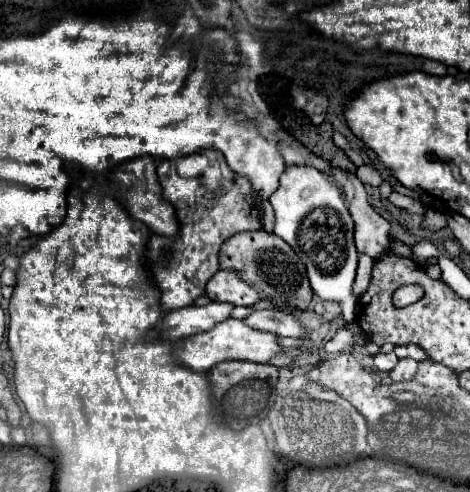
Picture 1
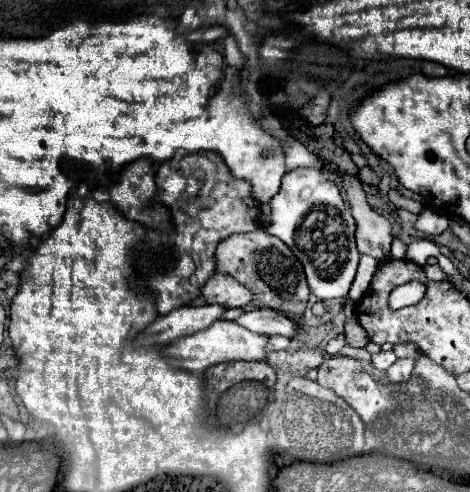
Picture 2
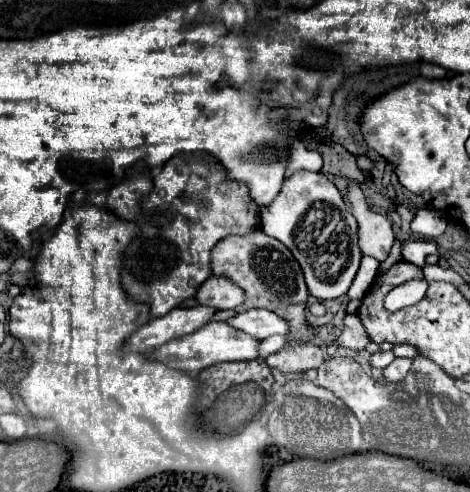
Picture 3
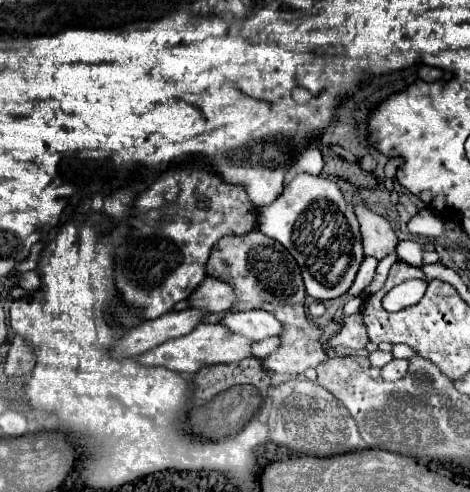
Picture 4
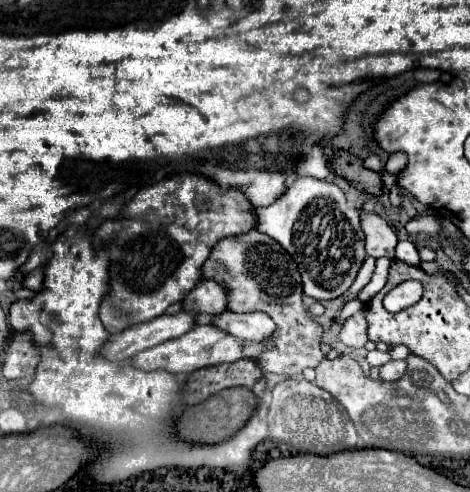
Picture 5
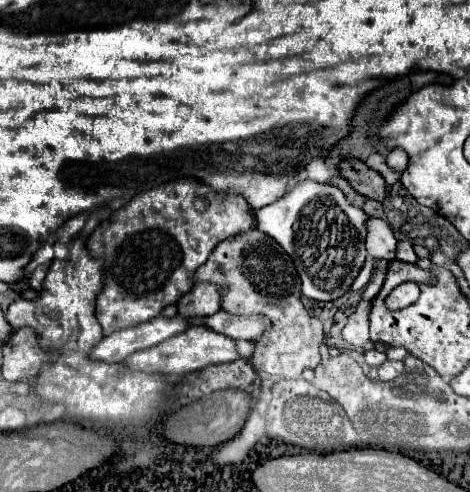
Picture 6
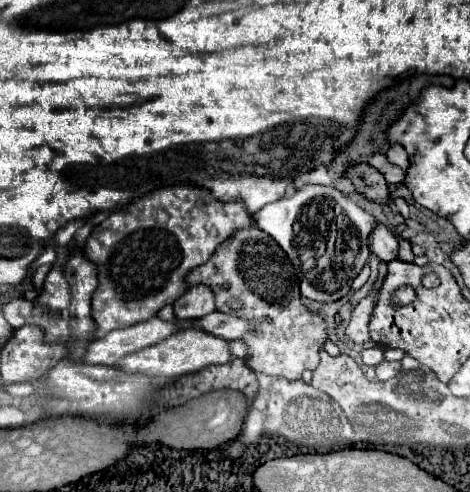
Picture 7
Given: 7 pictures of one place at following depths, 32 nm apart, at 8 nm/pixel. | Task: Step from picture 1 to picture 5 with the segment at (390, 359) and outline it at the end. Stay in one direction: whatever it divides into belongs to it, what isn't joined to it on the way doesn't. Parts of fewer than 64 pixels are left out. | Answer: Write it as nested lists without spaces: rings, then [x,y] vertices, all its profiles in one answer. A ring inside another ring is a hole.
[[[372,350],[372,352],[368,352],[366,360],[368,360],[370,366],[378,366],[380,368],[390,360],[390,354],[388,352],[380,352],[380,350]]]

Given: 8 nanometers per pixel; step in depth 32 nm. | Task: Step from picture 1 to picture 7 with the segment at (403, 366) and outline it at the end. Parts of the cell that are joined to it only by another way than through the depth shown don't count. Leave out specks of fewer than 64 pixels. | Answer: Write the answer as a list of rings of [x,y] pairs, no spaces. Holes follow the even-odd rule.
[[[384,360],[384,362],[380,362],[376,366],[376,378],[378,380],[390,380],[390,378],[398,376],[400,370],[402,370],[402,364],[400,362],[386,362]]]

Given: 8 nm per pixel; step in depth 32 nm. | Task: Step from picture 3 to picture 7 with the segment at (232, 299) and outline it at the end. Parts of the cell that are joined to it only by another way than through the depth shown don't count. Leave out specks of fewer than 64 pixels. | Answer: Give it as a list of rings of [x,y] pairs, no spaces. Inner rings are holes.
[[[194,284],[190,290],[174,302],[176,318],[200,318],[210,312],[216,312],[216,296],[214,290],[206,284]]]

